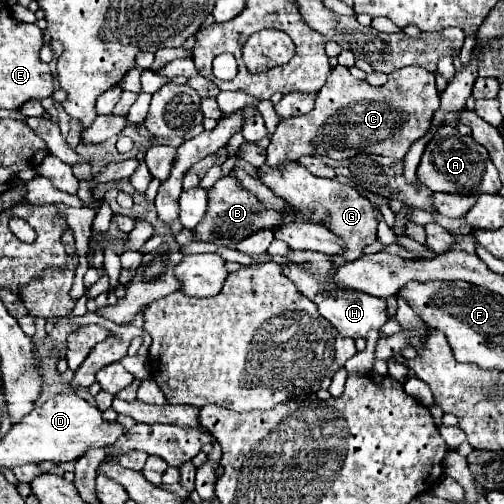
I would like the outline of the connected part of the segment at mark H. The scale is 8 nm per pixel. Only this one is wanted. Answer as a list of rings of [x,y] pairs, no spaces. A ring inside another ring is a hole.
[[[290,249],[286,259],[290,261],[288,265],[282,267],[282,273],[298,287],[298,291],[302,295],[306,295],[312,303],[316,303],[320,315],[324,319],[328,319],[340,335],[344,337],[366,337],[366,333],[370,329],[380,329],[386,321],[388,321],[388,313],[386,313],[386,301],[380,297],[372,297],[368,293],[362,291],[346,291],[340,287],[332,285],[332,269],[336,269],[334,261],[330,255],[324,253],[316,253],[316,251],[294,251]]]

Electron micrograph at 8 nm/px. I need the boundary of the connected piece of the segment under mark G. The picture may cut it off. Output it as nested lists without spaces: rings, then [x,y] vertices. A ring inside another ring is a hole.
[[[296,161],[282,163],[280,167],[270,167],[270,165],[264,163],[258,169],[258,177],[266,187],[270,187],[288,205],[294,205],[294,207],[316,207],[316,203],[324,203],[324,207],[328,207],[328,223],[326,223],[326,227],[346,243],[344,259],[348,259],[348,261],[358,259],[362,255],[362,249],[366,245],[370,245],[372,241],[376,241],[378,215],[376,215],[372,203],[366,197],[362,197],[354,187],[344,185],[338,179],[314,177],[308,169],[304,169]]]

